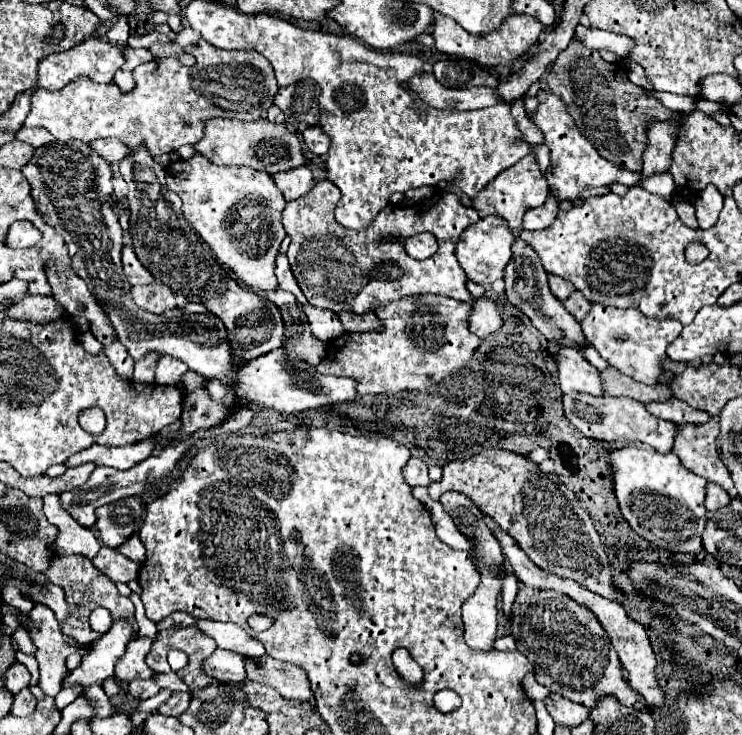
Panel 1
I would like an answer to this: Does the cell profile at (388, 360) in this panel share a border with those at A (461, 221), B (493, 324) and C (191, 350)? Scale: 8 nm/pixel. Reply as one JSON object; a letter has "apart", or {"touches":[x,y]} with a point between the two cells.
{"A":{"touches":[424,294]},"B":{"touches":[468,323]},"C":{"touches":[340,376]}}

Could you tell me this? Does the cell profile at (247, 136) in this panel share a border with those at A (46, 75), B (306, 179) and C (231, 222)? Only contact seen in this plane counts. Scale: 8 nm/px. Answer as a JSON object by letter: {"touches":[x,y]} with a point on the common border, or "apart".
{"A":"apart","B":{"touches":[288,169]},"C":{"touches":[233,165]}}

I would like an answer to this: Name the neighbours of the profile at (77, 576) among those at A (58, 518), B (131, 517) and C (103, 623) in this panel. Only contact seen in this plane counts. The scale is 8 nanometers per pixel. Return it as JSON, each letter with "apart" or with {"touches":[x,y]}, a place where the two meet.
{"A":{"touches":[74,554]},"B":"apart","C":{"touches":[92,612]}}

